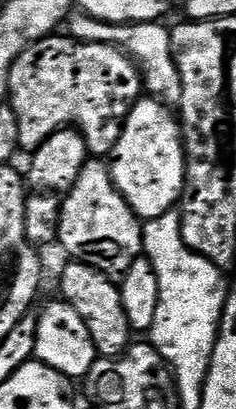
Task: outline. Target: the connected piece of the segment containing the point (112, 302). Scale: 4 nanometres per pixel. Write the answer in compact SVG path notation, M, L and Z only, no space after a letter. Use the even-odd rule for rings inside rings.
M68 262L60 276L60 292L64 295L61 296L63 303L74 306L82 322L86 322L86 330L90 330L90 338L94 338L94 346L101 357L115 358L128 351L134 333L126 318L126 309L122 307L119 283L113 277L89 264Z

